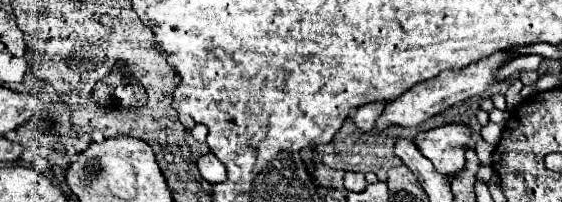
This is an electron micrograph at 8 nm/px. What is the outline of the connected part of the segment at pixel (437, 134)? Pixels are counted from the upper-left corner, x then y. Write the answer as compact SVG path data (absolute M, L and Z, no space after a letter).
M451 123L451 125L443 125L431 131L423 131L415 137L415 145L421 151L421 155L425 155L429 161L433 161L435 169L443 175L455 175L457 171L463 169L465 165L465 151L467 151L467 143L471 139L471 129L463 123Z

